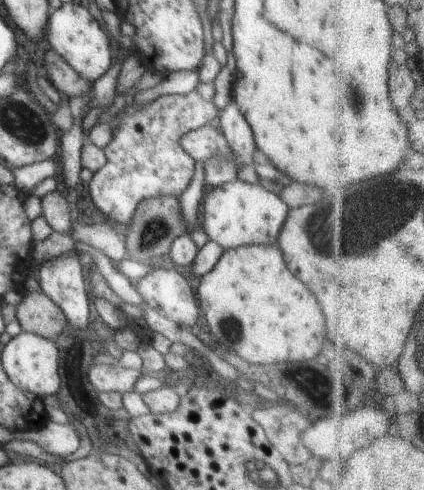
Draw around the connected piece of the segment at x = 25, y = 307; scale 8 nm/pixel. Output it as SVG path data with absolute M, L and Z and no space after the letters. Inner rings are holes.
M24 292L22 302L16 307L16 317L24 332L34 334L56 342L57 338L68 328L67 318L64 313L42 292Z

